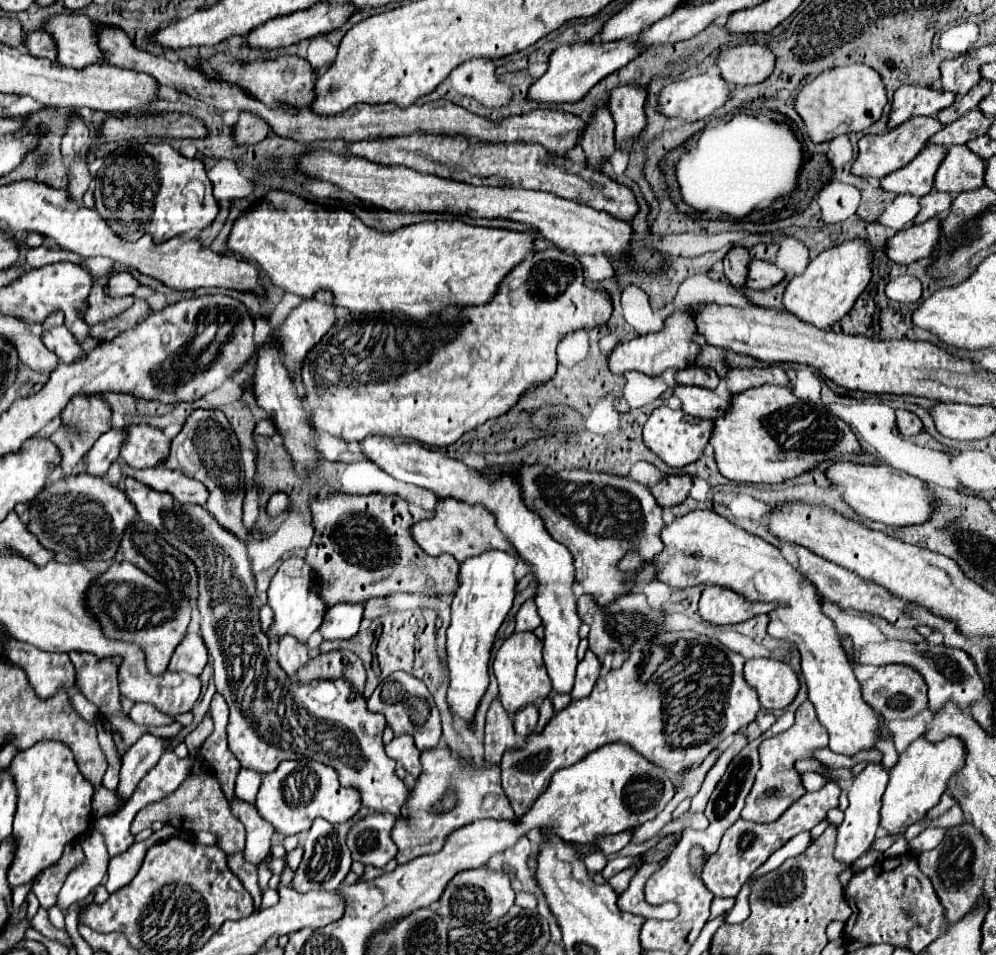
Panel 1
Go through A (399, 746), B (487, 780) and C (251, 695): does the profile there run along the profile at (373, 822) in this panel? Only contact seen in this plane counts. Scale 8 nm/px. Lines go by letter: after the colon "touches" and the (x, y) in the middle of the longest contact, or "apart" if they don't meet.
A: apart
B: touches (393, 839)
C: touches (385, 812)

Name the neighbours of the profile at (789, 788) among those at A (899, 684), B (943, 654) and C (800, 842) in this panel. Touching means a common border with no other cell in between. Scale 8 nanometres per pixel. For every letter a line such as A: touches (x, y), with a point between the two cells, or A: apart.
A: apart
B: apart
C: apart

